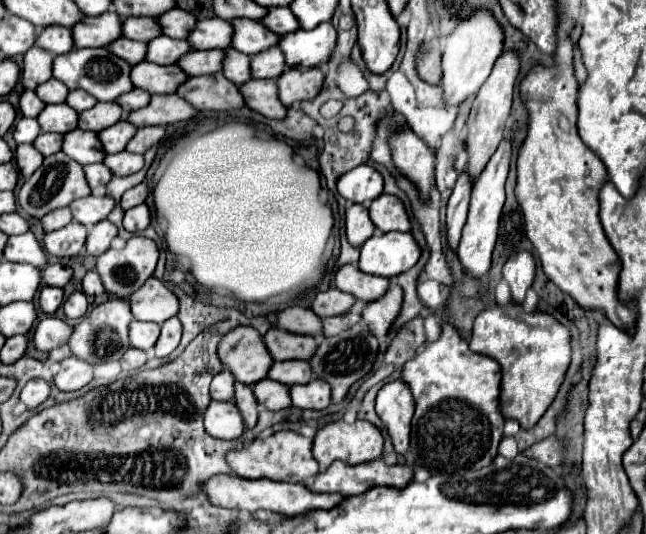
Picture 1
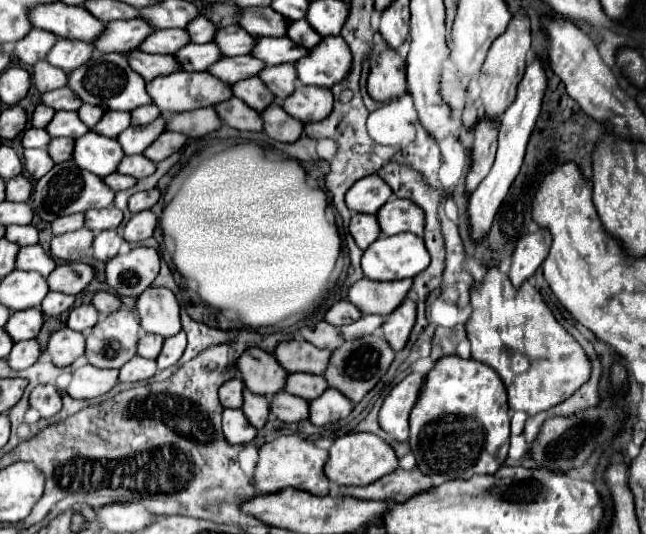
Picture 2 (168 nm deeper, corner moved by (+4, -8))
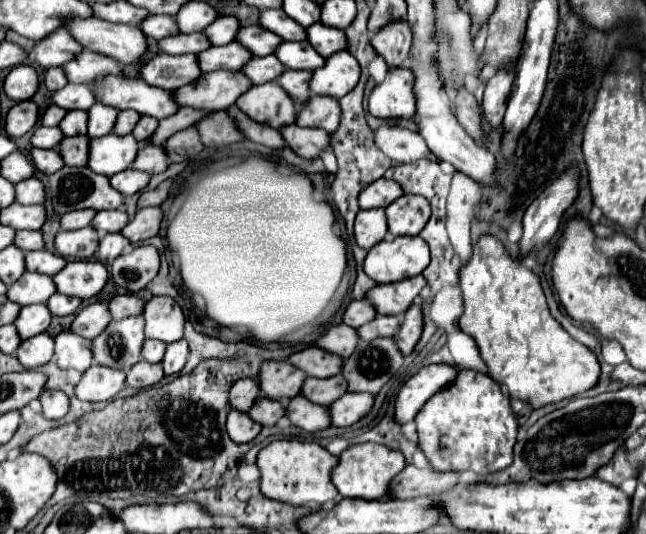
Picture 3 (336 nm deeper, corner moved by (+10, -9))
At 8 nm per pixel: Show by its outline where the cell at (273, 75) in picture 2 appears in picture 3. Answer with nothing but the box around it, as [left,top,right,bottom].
[276,69,312,107]

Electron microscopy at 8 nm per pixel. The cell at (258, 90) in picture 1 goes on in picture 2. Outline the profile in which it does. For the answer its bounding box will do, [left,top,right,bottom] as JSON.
[260,102,304,142]

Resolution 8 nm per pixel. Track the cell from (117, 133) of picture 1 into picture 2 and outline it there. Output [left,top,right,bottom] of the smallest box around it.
[116,118,164,156]

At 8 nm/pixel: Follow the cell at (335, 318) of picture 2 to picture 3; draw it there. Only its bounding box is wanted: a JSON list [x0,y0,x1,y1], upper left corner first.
[344,299,376,327]

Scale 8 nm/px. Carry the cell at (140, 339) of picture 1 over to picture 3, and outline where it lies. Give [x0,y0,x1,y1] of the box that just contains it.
[142,339,166,363]

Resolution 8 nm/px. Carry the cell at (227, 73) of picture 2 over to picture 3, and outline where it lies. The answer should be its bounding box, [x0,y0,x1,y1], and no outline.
[242,55,286,85]

